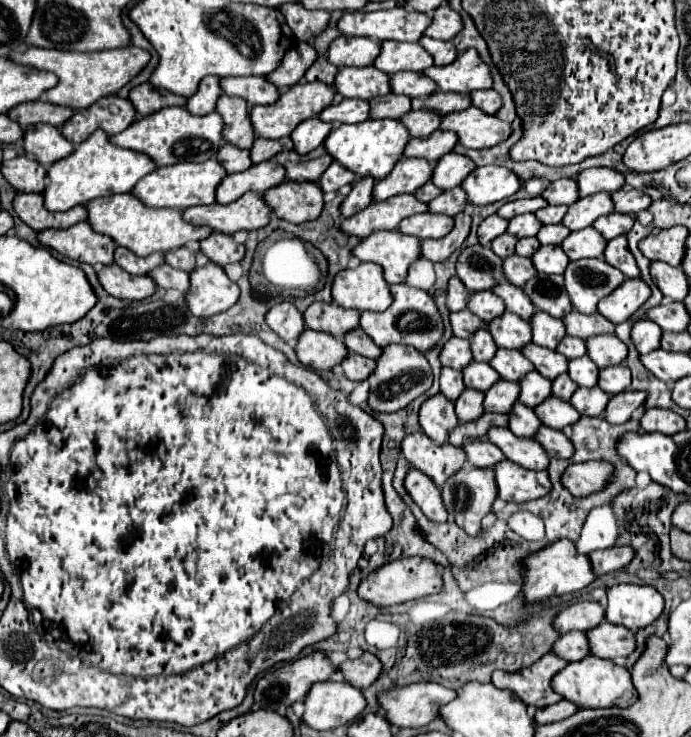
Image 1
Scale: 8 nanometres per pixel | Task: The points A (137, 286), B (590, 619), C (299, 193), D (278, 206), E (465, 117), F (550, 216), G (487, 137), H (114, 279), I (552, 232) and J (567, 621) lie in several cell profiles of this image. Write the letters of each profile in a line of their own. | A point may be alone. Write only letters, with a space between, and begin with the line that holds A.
A H
B J
C D
E G
F
I

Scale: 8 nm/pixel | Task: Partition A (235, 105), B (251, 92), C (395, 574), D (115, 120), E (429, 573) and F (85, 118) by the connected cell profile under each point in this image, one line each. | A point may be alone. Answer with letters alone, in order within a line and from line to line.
A
B
C E
D F

